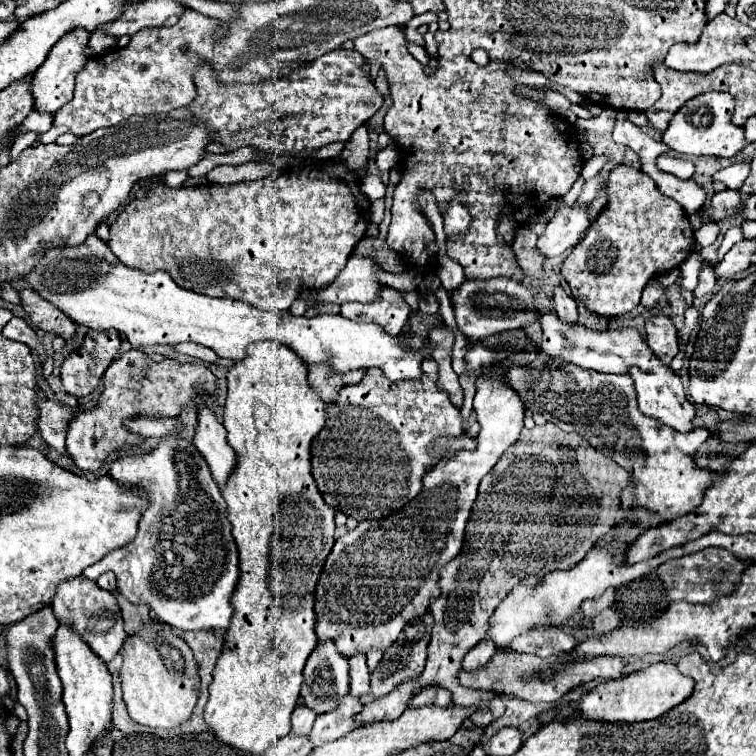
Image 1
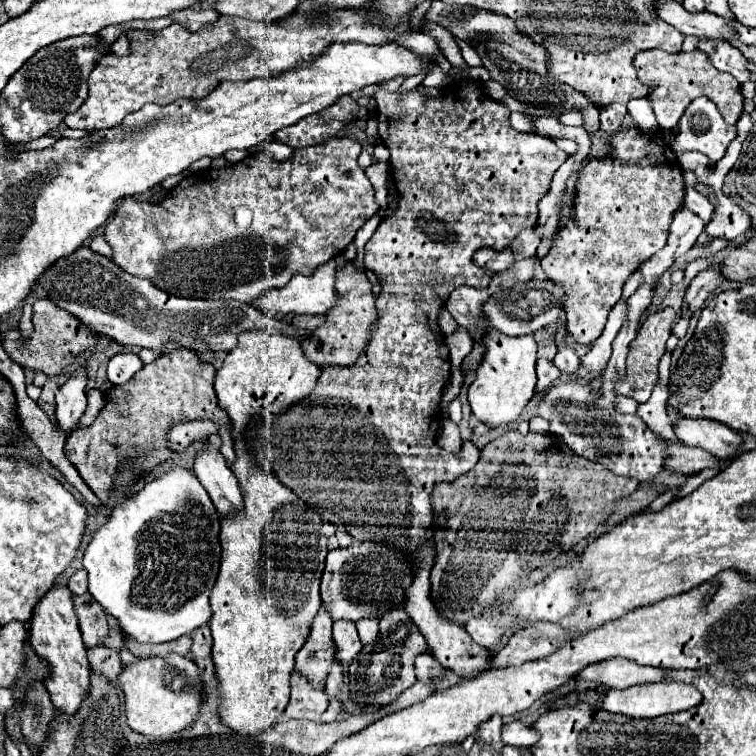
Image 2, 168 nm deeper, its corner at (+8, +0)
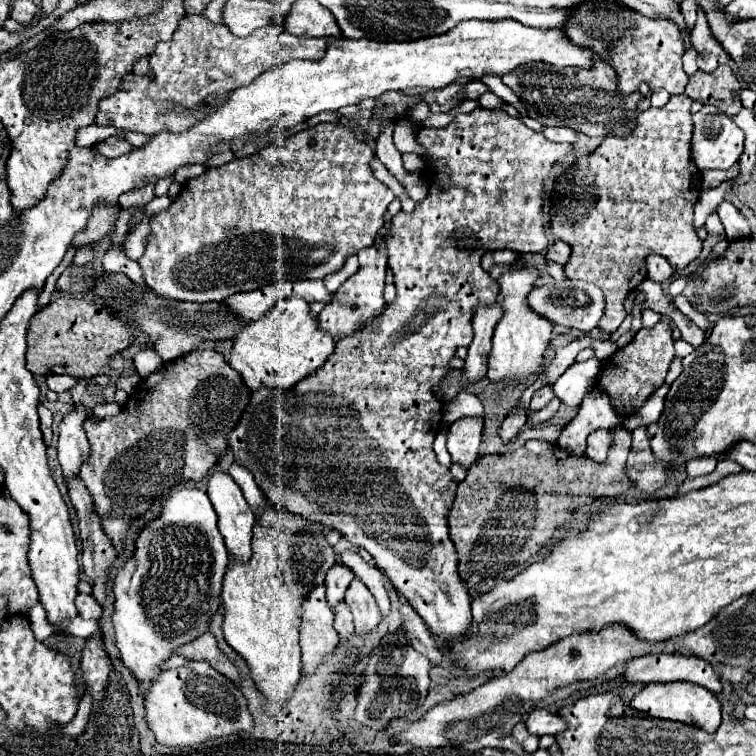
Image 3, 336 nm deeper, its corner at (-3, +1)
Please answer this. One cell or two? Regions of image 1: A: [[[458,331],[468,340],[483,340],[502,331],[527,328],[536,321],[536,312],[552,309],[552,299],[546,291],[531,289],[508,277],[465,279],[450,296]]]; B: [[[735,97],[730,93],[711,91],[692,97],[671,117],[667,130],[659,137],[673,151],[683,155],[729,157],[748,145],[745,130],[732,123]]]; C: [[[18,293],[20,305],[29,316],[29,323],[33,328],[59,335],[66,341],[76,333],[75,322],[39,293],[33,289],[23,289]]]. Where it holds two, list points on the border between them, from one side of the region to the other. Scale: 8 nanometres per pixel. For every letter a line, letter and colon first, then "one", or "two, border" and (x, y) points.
A: one
B: one
C: one

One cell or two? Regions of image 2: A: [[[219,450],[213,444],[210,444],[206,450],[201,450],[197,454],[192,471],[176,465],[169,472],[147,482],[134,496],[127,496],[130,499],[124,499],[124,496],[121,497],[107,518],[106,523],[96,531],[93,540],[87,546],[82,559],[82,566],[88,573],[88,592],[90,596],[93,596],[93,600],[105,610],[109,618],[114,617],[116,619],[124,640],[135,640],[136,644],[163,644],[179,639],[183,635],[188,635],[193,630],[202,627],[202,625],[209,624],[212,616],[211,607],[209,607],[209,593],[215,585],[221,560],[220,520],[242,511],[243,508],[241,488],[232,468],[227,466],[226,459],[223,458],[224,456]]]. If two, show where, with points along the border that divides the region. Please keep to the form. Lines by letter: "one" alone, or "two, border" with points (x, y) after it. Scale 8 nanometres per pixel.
A: two, border (191, 472), (208, 495), (213, 507), (221, 518)

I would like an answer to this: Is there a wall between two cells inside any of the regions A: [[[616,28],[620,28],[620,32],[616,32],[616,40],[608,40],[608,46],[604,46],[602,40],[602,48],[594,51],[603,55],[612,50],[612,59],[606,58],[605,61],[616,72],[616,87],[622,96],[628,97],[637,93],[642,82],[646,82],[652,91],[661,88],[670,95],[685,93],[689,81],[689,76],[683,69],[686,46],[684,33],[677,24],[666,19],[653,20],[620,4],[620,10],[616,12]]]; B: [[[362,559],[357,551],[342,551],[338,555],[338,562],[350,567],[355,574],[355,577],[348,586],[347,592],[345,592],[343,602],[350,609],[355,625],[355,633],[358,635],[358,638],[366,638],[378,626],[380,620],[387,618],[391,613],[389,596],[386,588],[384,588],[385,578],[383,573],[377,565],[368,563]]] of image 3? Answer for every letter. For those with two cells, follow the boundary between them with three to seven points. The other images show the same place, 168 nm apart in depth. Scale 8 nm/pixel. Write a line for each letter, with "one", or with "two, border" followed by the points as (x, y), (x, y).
A: one
B: two, border (355, 577), (365, 585), (373, 596), (381, 618)

